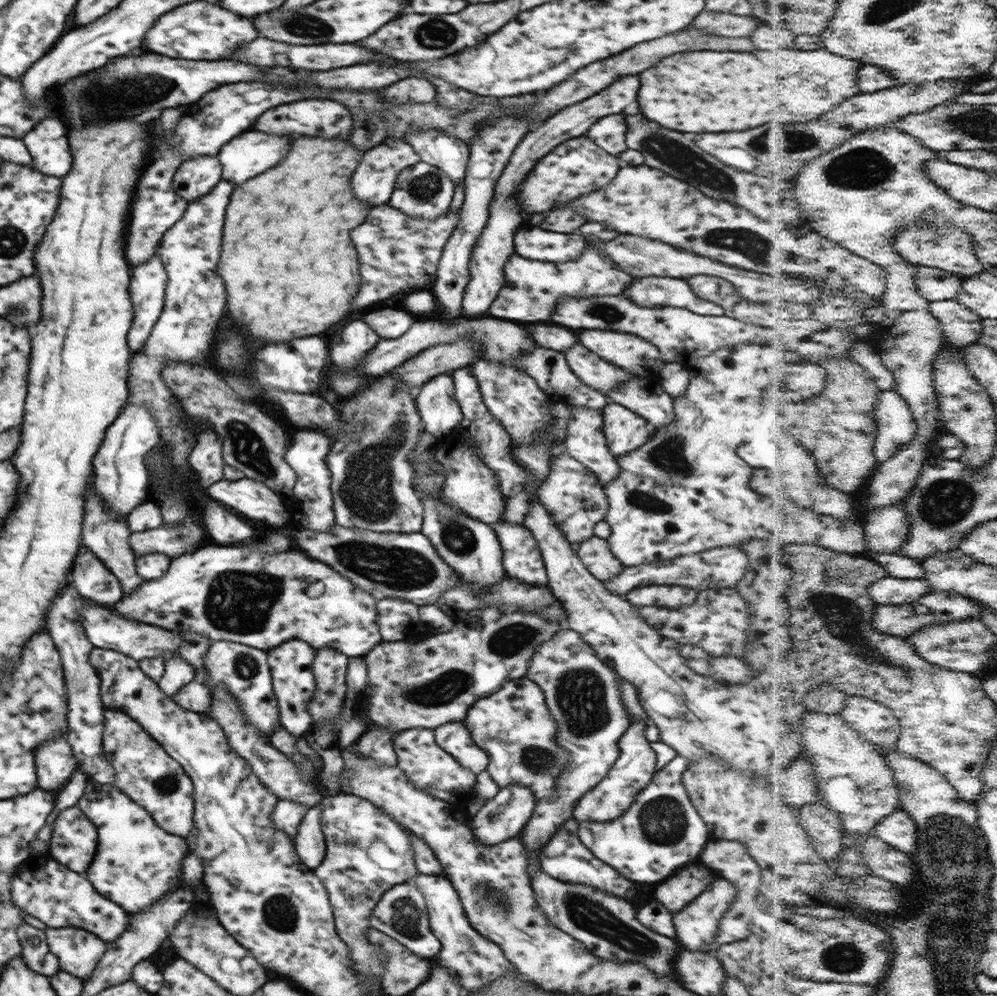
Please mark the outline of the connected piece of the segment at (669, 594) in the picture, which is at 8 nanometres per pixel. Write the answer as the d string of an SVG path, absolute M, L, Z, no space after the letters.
M654 584L634 588L624 598L636 607L677 609L692 604L697 594L692 588Z

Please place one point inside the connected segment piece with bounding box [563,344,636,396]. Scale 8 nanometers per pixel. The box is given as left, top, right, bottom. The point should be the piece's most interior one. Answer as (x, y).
(605, 377)

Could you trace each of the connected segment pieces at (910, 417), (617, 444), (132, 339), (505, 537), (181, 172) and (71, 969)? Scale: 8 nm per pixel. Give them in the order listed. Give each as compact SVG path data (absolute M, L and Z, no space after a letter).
M896 389L883 391L878 403L878 436L875 446L878 460L886 462L898 456L919 434L919 422L909 401Z
M611 402L600 411L603 414L606 444L614 456L640 448L656 432L655 426L647 424L641 416L621 404Z
M157 252L144 264L132 266L129 297L134 308L134 320L127 341L134 352L144 346L154 323L162 314L167 280L166 269Z
M492 523L502 548L506 576L534 588L548 587L547 572L534 536L522 524Z
M197 156L184 161L174 178L175 194L188 203L208 194L221 180L221 164L217 156Z
M46 927L45 935L50 952L58 957L61 970L82 980L91 976L108 945L94 933L78 927Z

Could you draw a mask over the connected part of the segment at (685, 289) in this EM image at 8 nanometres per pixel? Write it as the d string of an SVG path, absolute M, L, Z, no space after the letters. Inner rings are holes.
M650 276L636 280L624 296L630 296L636 304L646 304L646 308L654 306L674 306L674 308L685 308L701 316L723 316L724 309L717 304L702 300L694 296L690 285L678 278L668 276Z

